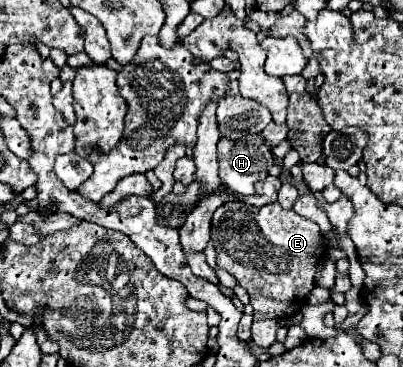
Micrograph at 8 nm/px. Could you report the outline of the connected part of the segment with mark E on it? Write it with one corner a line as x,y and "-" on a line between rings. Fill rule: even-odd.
239,199
227,201
213,213
211,239
217,249
217,265
229,271
243,289
247,289
253,305
253,319
283,319
297,313
309,291
315,287
315,271
319,261
325,255
325,239
319,231
319,225
307,217
297,215
295,211
283,209
279,203
265,207
251,207

